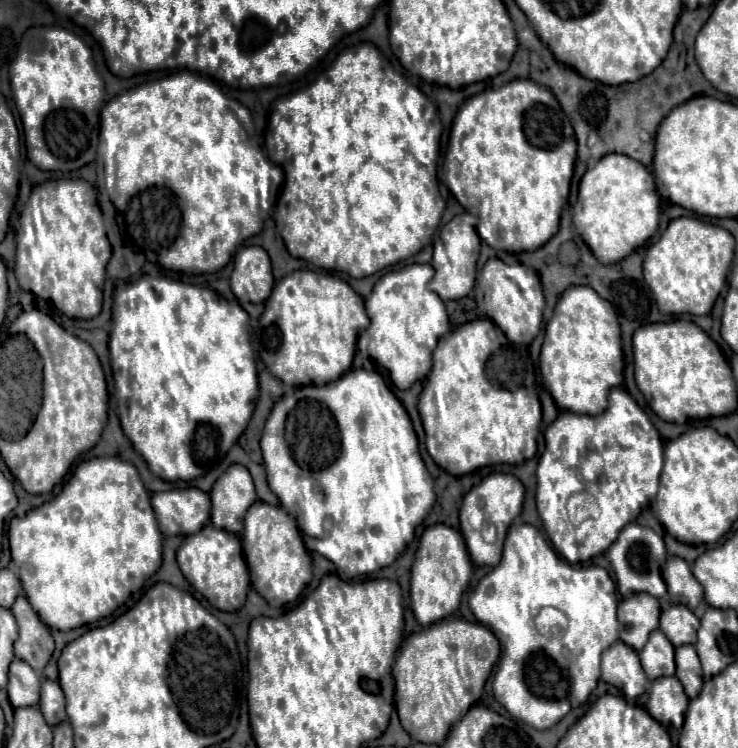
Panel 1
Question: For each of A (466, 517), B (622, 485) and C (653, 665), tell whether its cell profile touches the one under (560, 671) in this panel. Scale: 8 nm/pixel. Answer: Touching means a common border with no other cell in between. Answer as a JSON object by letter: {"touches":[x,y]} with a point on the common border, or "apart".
{"A":{"touches":[503,544]},"B":{"touches":[559,554]},"C":"apart"}

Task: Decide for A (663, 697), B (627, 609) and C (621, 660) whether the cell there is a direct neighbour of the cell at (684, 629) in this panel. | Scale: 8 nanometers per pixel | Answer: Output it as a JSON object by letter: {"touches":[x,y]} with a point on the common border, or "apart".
{"A":"apart","B":{"touches":[659,617]},"C":"apart"}

